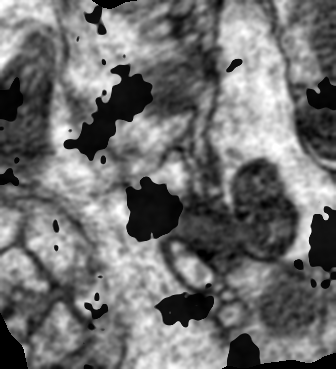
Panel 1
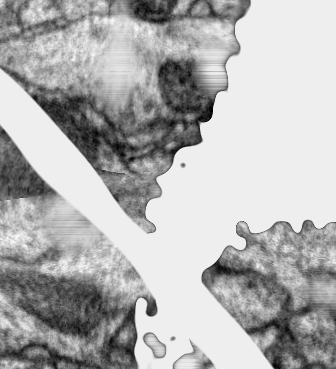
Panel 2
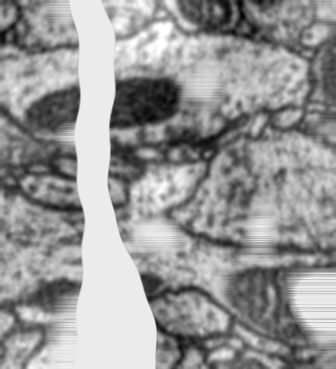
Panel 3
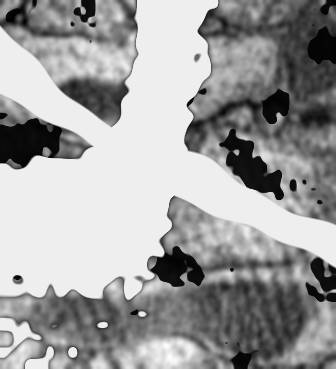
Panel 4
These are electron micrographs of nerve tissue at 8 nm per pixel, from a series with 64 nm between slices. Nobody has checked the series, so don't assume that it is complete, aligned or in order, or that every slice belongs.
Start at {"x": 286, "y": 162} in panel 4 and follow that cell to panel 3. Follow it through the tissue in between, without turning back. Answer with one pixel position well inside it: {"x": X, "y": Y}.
{"x": 290, "y": 189}

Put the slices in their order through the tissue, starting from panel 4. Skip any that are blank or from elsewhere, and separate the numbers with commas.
4, 3, 1, 2

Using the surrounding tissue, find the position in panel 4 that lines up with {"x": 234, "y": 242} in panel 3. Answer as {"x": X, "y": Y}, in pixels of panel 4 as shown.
{"x": 204, "y": 259}

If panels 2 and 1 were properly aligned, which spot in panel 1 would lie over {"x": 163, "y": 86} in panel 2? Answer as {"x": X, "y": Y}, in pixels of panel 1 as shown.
{"x": 251, "y": 165}

